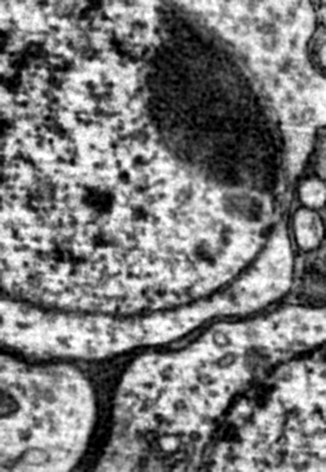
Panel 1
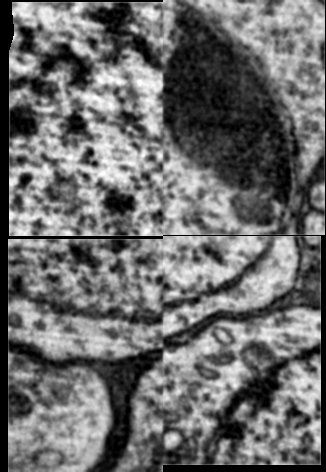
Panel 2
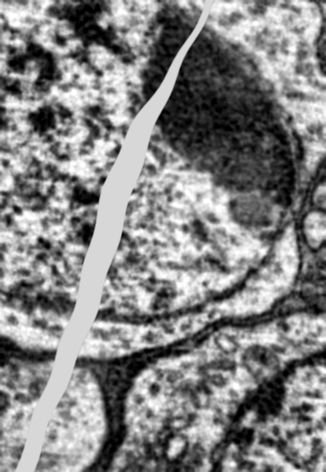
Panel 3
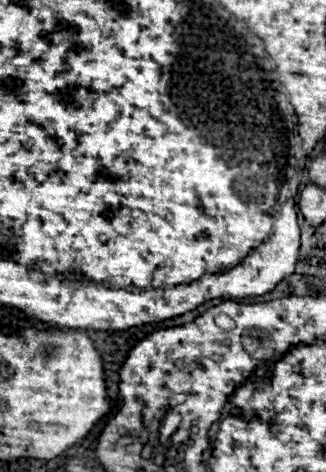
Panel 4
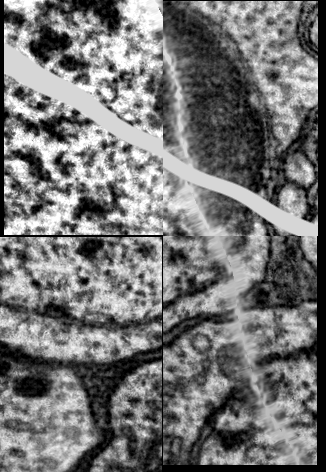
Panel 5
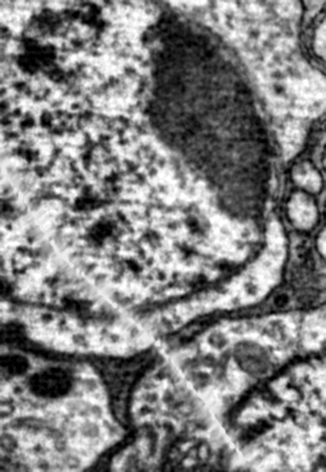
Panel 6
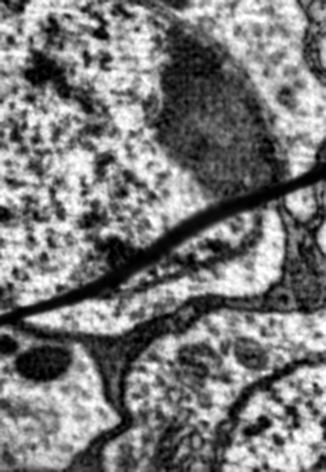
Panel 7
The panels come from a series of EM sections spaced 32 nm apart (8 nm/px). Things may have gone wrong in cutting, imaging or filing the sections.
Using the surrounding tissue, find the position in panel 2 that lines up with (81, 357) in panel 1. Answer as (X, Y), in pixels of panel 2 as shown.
(97, 359)

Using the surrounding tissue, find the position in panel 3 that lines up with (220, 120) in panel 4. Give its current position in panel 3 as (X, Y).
(213, 145)

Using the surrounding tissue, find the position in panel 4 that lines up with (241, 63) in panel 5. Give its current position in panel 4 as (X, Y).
(267, 62)

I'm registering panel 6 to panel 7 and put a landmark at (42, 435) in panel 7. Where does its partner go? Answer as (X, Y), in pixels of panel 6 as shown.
(53, 453)

